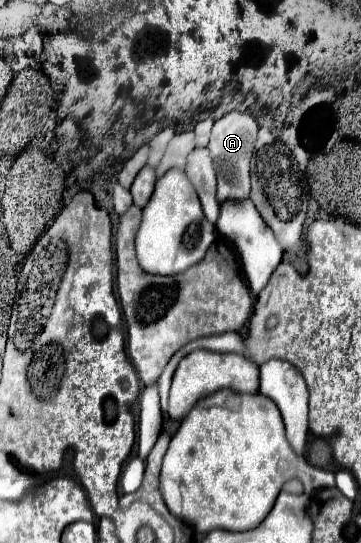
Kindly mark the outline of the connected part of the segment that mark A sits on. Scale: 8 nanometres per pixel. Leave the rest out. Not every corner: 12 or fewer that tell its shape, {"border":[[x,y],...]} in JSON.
{"border":[[249,113],[215,121],[219,203],[249,199],[259,127]]}

